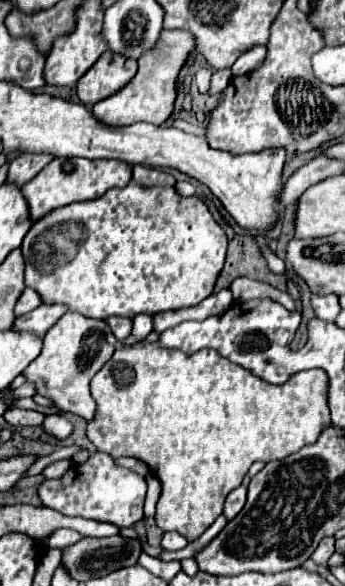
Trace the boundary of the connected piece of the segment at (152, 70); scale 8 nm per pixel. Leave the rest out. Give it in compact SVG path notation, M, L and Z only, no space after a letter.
M164 29L162 37L158 39L158 45L150 49L150 53L142 53L138 59L138 73L124 85L120 91L110 95L108 99L98 101L92 107L92 113L104 121L106 125L132 125L138 121L146 121L152 125L162 125L174 111L176 101L176 81L180 75L180 69L186 65L188 57L196 51L196 41L192 33L186 33L186 29Z

